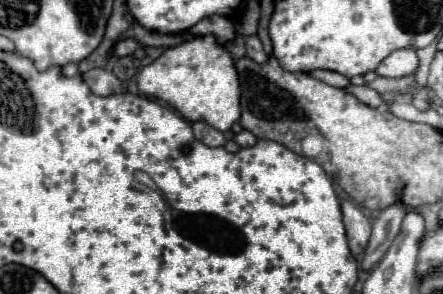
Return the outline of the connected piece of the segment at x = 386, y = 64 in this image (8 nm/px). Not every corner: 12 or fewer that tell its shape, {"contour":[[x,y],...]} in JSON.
{"contour":[[394,50],[376,66],[378,76],[402,78],[416,70],[416,50]]}

